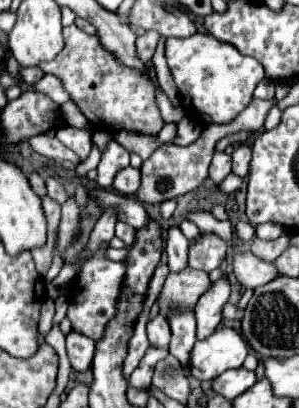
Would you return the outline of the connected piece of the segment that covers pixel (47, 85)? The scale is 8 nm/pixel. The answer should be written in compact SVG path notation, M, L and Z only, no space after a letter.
M46 74L40 82L37 82L33 86L33 89L48 94L48 96L58 104L58 106L70 102L70 96L68 96L68 92L64 90L64 84L62 84L62 80L60 80L58 76Z

